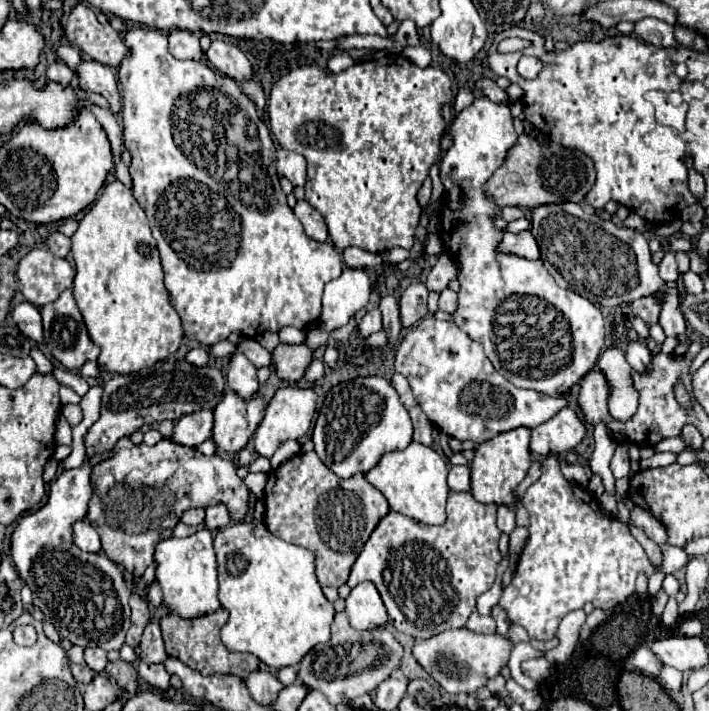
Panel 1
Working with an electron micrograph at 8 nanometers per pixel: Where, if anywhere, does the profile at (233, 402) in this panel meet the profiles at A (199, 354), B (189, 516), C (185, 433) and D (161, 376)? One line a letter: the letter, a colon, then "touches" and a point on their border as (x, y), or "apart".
A: apart
B: apart
C: touches (213, 424)
D: touches (221, 399)

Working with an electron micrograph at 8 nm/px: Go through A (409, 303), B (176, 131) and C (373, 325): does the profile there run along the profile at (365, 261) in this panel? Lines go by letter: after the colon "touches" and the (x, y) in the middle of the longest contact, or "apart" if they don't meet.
A: apart
B: touches (342, 259)
C: apart

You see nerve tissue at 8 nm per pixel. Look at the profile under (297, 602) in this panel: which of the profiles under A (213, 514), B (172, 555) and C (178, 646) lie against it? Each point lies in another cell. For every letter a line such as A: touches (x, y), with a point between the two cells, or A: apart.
A: touches (222, 526)
B: touches (217, 569)
C: touches (226, 646)

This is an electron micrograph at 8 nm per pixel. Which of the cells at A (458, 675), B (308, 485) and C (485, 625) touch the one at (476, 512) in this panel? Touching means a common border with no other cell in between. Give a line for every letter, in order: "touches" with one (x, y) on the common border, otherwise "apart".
A: touches (440, 632)
B: touches (364, 544)
C: touches (468, 618)

